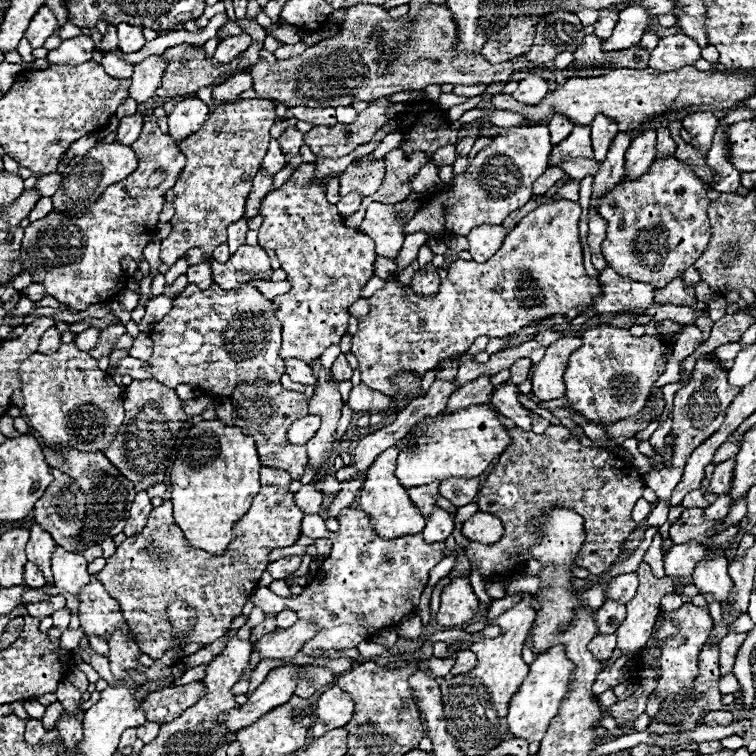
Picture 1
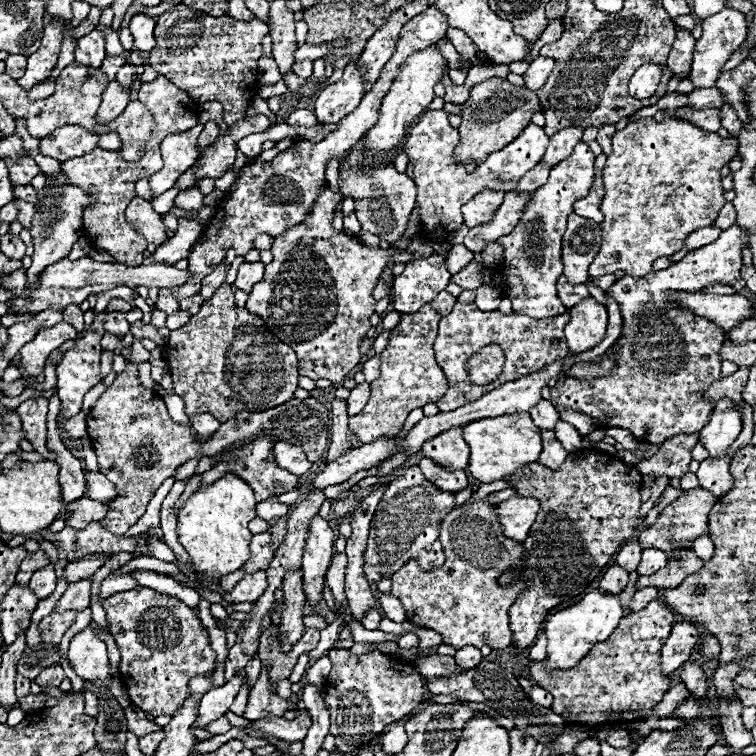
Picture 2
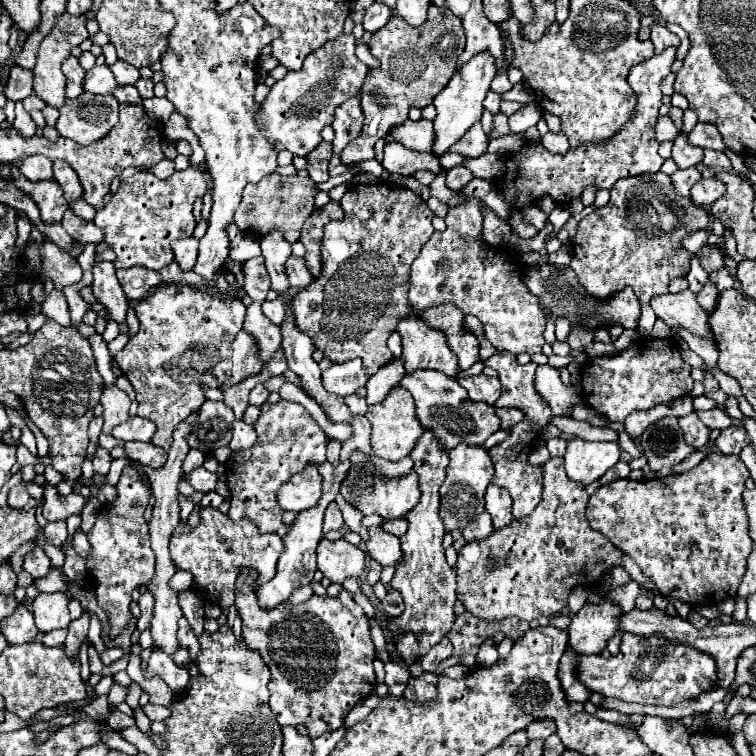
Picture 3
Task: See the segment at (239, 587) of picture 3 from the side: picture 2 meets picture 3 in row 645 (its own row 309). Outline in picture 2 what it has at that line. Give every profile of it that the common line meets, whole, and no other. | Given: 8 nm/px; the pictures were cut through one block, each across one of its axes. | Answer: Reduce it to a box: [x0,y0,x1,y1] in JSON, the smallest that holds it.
[246,188,410,384]

